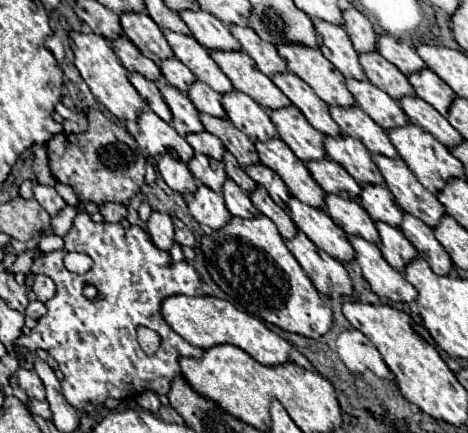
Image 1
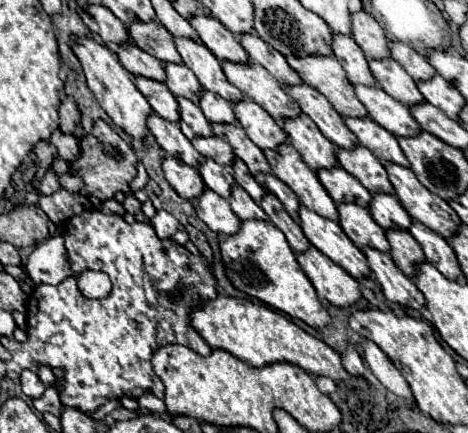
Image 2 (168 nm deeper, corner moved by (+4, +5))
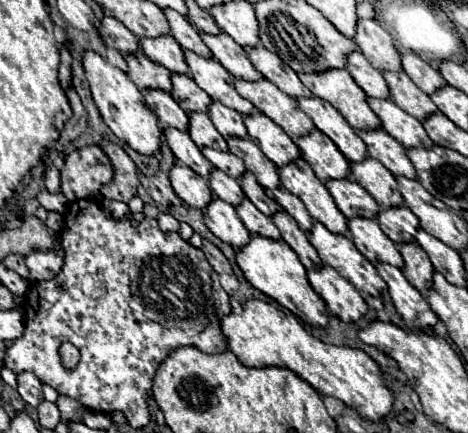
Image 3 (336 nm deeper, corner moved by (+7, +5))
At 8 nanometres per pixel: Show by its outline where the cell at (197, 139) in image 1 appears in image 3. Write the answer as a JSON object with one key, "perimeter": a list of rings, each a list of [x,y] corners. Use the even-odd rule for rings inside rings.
{"perimeter":[[[204,147],[204,149],[202,149],[202,153],[204,153],[204,157],[206,157],[206,159],[216,167],[216,169],[220,169],[220,171],[228,173],[228,175],[230,175],[230,177],[234,177],[234,179],[242,177],[242,175],[244,175],[244,171],[246,171],[244,161],[242,161],[240,157],[236,157],[234,153],[224,153],[224,151],[208,149],[208,147]]]}

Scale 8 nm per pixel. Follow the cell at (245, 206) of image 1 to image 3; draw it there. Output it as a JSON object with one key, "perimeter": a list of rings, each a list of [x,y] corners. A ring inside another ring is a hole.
{"perimeter":[[[244,199],[238,207],[236,207],[242,223],[246,225],[246,229],[254,235],[260,235],[260,237],[266,237],[266,239],[274,239],[274,241],[280,241],[280,231],[278,227],[272,223],[270,217],[266,217],[264,213],[260,213],[250,199]]]}

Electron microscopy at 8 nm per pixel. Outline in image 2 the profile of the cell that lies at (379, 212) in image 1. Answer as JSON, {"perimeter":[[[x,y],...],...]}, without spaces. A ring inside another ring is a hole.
{"perimeter":[[[375,193],[369,203],[369,211],[375,223],[383,229],[409,229],[411,225],[409,213],[403,209],[399,199],[389,193]]]}

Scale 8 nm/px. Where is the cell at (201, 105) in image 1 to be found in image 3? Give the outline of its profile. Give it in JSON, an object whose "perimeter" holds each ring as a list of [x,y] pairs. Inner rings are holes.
{"perimeter":[[[212,103],[210,111],[208,111],[214,127],[220,131],[220,135],[224,137],[248,137],[248,133],[244,133],[244,121],[242,115],[234,109],[224,107],[222,103]]]}

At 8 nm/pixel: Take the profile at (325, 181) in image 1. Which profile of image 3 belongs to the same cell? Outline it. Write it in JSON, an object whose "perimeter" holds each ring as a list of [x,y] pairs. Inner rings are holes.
{"perimeter":[[[332,179],[326,181],[326,187],[346,219],[352,217],[374,219],[376,213],[380,211],[380,205],[368,195],[368,191],[362,189],[352,179]]]}

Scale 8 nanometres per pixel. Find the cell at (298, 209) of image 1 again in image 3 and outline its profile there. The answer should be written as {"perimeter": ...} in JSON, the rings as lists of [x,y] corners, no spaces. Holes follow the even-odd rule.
{"perimeter":[[[314,223],[314,229],[308,237],[316,247],[322,263],[336,269],[360,293],[378,297],[386,289],[386,283],[378,275],[376,267],[356,249],[350,239],[338,233],[330,233],[322,223]]]}

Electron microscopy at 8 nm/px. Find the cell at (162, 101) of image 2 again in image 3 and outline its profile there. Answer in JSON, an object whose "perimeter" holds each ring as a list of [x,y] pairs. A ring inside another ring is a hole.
{"perimeter":[[[146,89],[142,91],[142,95],[164,127],[176,127],[180,131],[188,129],[188,113],[172,99],[170,93],[158,89]]]}

